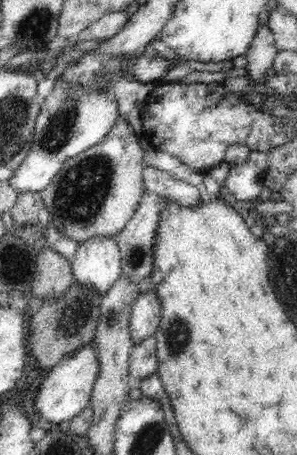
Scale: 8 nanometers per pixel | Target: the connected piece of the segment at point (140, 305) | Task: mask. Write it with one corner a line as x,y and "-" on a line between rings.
154,288
140,293
131,308
129,331
133,344
155,336
161,321
161,300

